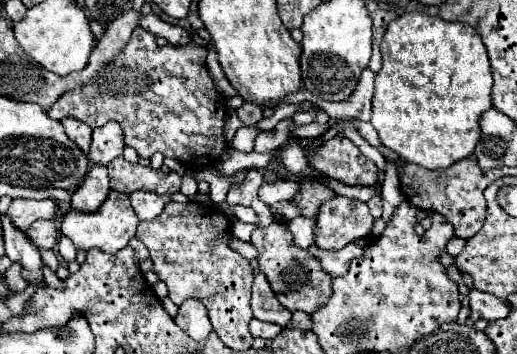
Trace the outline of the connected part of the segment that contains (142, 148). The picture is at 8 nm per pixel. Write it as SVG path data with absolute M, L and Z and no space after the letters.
M136 27L116 61L92 85L64 93L48 115L58 121L74 117L92 129L116 121L124 131L126 145L134 147L140 157L150 159L160 151L164 157L178 159L188 167L204 169L216 163L226 149L222 133L226 99L214 89L204 61L206 47L192 41L184 47L160 47L152 33Z

